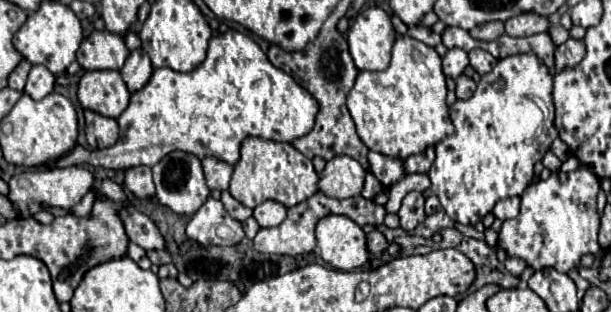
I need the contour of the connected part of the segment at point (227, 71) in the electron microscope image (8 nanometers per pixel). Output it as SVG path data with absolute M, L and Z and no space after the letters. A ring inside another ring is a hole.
M226 31L220 37L210 39L208 55L200 67L196 67L190 73L180 73L170 67L156 69L150 77L150 81L130 97L130 105L124 109L122 117L118 117L120 125L120 141L114 147L100 149L100 151L86 151L82 147L74 147L68 155L56 161L56 167L70 167L70 165L102 165L108 169L128 169L136 165L148 165L152 167L158 163L168 151L182 149L188 153L194 153L198 159L204 159L208 155L218 157L230 165L236 165L240 159L240 145L246 137L262 137L272 141L294 141L298 137L304 137L312 131L314 121L318 115L318 103L316 99L304 91L288 73L274 67L266 53L254 43L248 35L240 31Z

